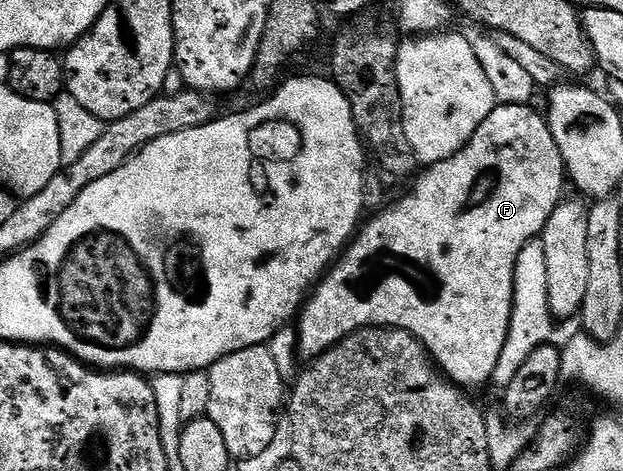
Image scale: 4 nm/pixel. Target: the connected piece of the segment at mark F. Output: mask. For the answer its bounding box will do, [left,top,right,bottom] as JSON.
[295,104,567,389]

